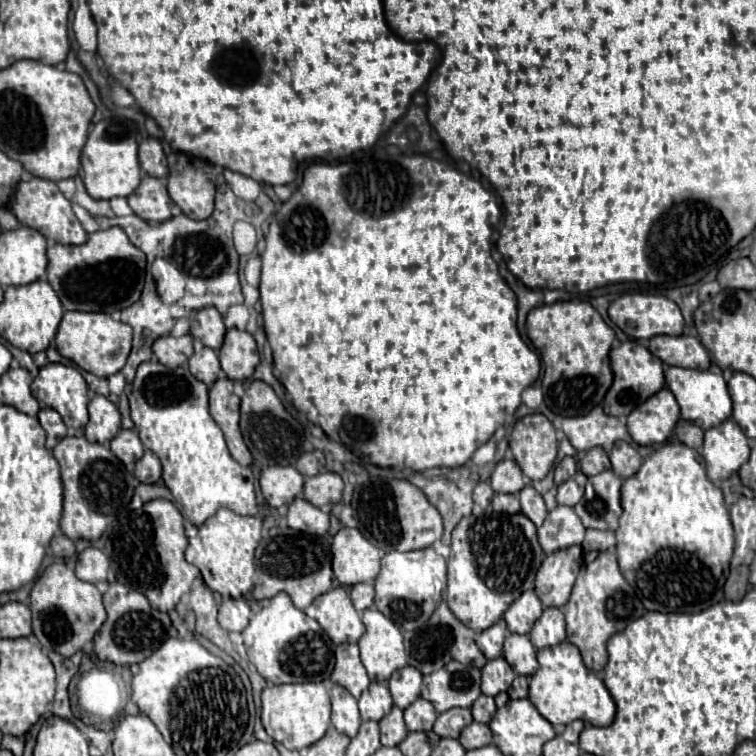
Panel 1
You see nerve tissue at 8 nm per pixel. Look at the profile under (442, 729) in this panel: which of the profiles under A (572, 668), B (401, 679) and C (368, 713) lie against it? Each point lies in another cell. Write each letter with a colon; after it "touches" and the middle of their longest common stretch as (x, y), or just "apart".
A: apart
B: apart
C: apart

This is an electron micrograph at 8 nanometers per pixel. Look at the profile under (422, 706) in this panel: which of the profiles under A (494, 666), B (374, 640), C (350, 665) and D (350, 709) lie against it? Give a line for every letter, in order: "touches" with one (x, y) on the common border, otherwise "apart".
A: apart
B: apart
C: apart
D: apart

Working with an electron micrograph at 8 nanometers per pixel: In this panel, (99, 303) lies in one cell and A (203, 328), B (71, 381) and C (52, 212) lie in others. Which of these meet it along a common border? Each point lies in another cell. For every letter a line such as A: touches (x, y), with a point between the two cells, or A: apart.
A: apart
B: apart
C: touches (70, 244)

